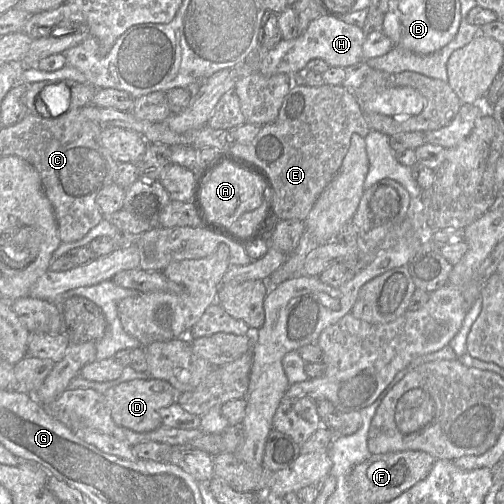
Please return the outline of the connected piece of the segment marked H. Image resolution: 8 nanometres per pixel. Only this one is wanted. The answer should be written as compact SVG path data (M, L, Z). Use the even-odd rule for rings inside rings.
M321 15L313 20L307 30L298 37L291 40L282 39L273 49L263 51L259 72L265 76L277 73L301 75L312 59L322 59L330 67L349 67L364 59L362 46L366 37L363 29L356 25L347 24L334 17Z

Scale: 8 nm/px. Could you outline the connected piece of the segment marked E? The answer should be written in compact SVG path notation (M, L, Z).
M295 82L281 104L277 119L263 125L251 142L236 144L229 150L254 163L270 178L275 190L275 217L304 222L317 198L338 173L349 150L352 135L358 134L365 140L370 130L353 91L342 85L312 87Z

